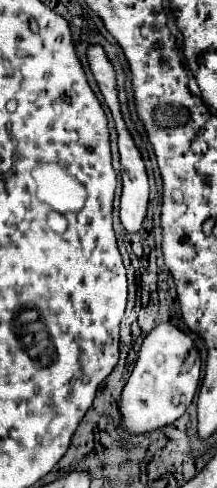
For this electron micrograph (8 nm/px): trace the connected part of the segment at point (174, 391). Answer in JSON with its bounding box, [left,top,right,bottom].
[121,324,201,434]

